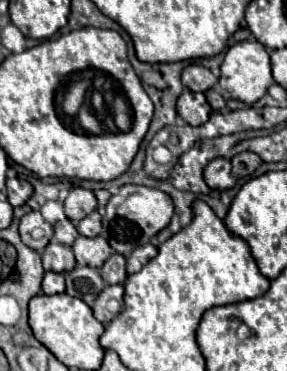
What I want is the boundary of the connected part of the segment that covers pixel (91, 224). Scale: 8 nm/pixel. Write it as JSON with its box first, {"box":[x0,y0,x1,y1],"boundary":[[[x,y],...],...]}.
{"box":[76,212,102,236],"boundary":[[[98,212],[88,214],[84,220],[80,220],[80,222],[76,224],[76,228],[78,228],[78,232],[80,232],[82,236],[100,236],[100,232],[102,232],[100,214],[98,214]]]}

